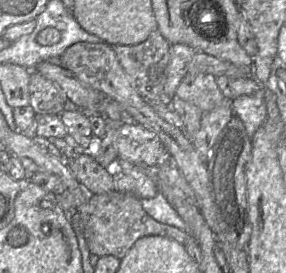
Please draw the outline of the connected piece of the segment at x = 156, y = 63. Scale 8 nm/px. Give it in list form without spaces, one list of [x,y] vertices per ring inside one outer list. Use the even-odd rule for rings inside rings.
[[[158,29],[153,31],[142,43],[136,45],[116,45],[114,51],[117,59],[129,76],[138,93],[151,105],[171,106],[172,98],[165,91],[166,69],[170,58],[171,44]]]

